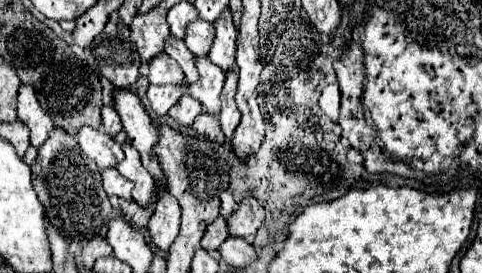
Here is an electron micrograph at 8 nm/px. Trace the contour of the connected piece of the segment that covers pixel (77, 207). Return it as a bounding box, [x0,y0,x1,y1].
[32,126,112,240]

